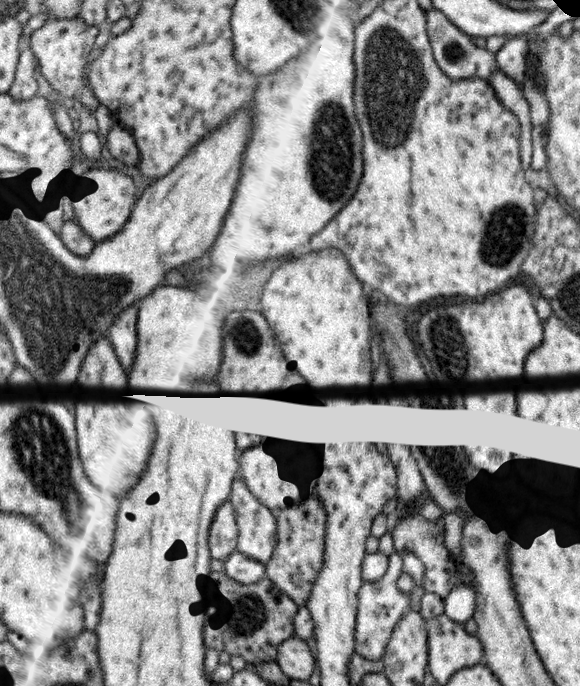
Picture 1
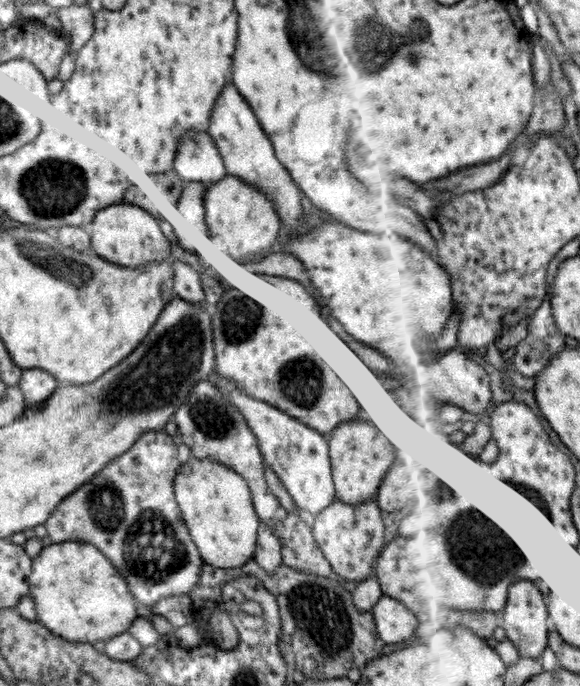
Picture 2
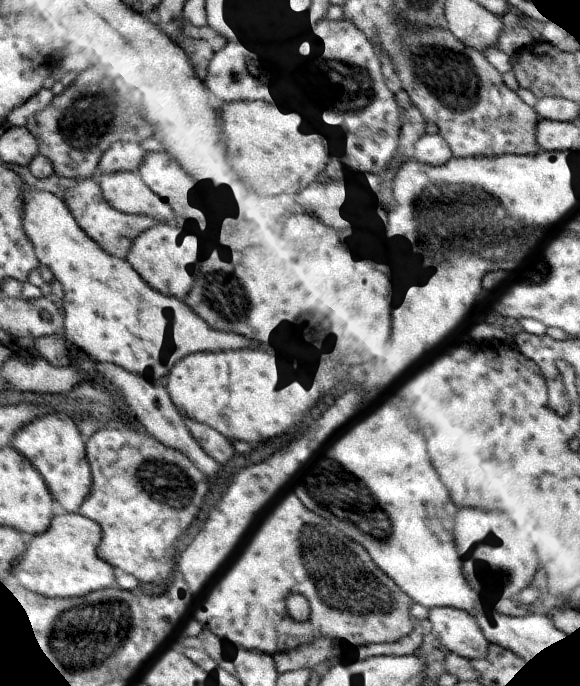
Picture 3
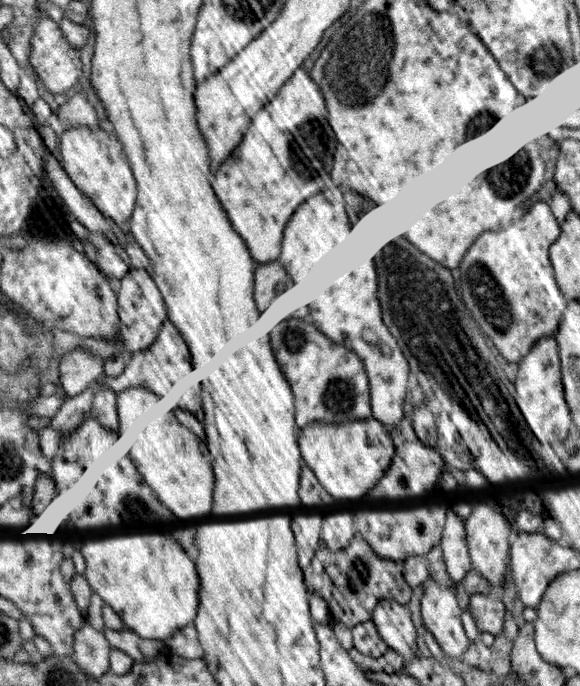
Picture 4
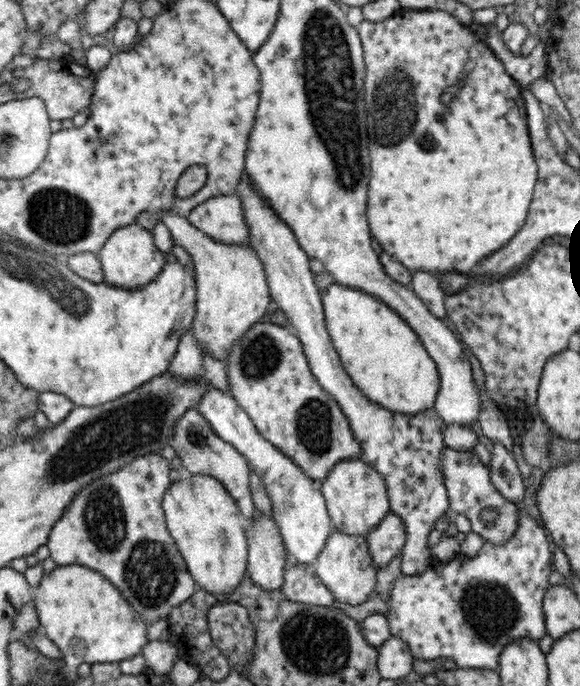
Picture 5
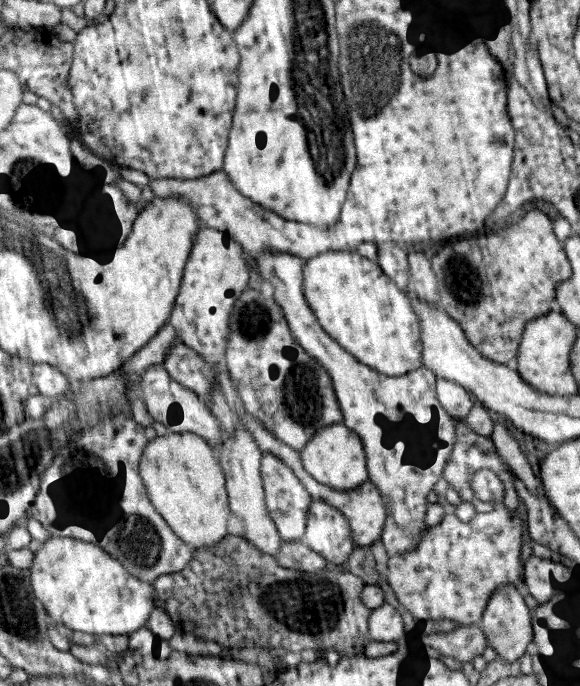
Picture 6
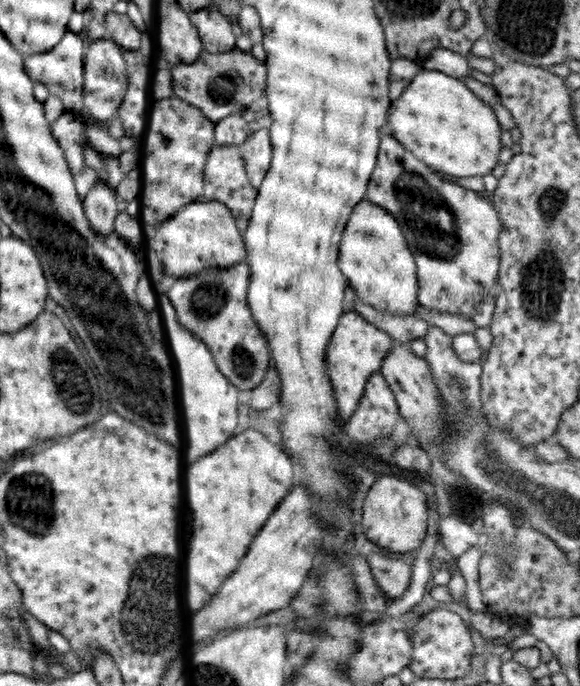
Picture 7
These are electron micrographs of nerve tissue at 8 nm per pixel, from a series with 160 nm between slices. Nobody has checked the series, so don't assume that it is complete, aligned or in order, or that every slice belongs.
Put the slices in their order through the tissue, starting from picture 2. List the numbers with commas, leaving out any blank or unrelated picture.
2, 5, 6, 3, 1, 7, 4

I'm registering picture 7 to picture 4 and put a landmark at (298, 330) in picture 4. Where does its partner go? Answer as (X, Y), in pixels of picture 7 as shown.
(231, 374)

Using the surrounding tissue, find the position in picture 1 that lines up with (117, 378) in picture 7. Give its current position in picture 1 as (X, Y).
(410, 344)

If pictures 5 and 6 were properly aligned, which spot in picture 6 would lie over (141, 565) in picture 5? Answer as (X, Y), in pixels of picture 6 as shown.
(126, 538)

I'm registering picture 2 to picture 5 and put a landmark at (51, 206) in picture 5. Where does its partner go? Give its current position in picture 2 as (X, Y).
(39, 174)

